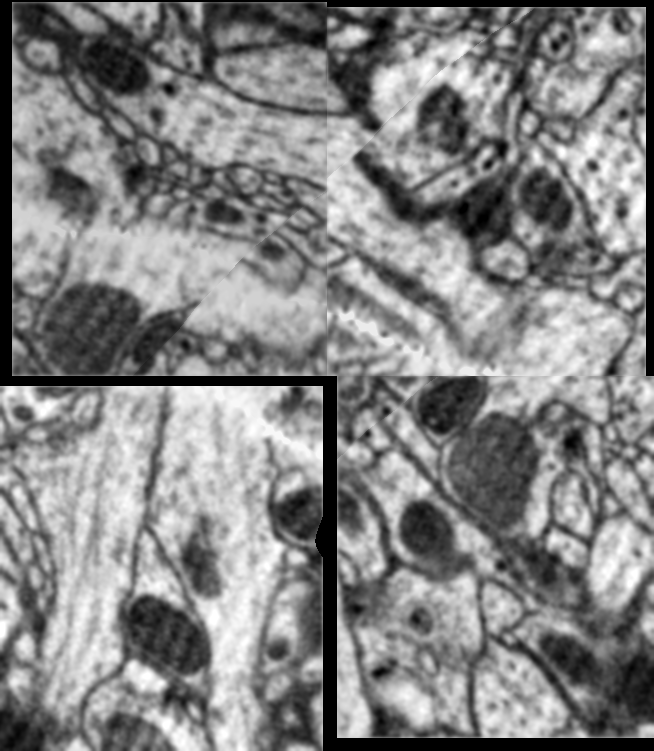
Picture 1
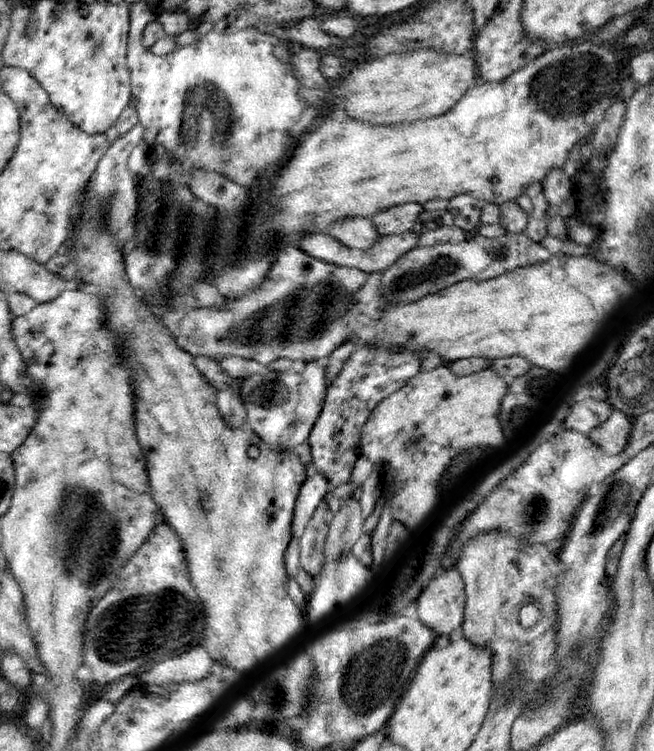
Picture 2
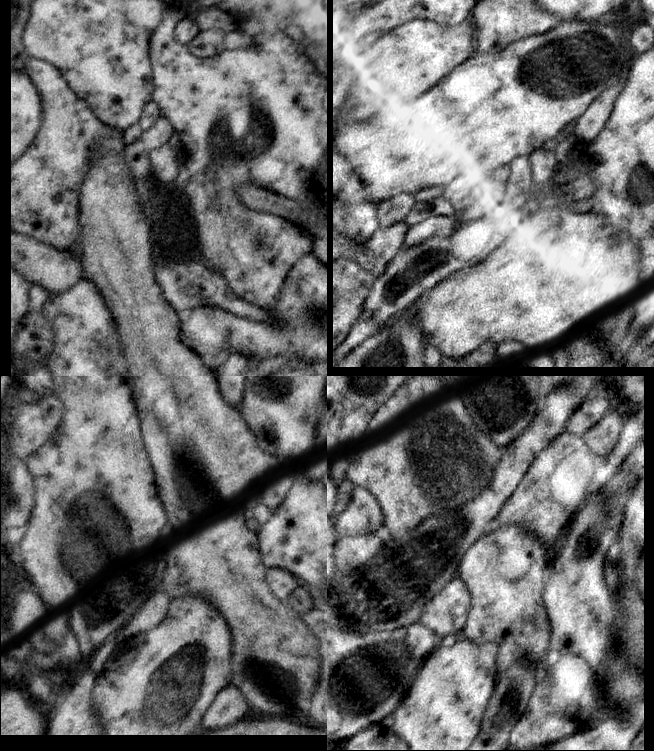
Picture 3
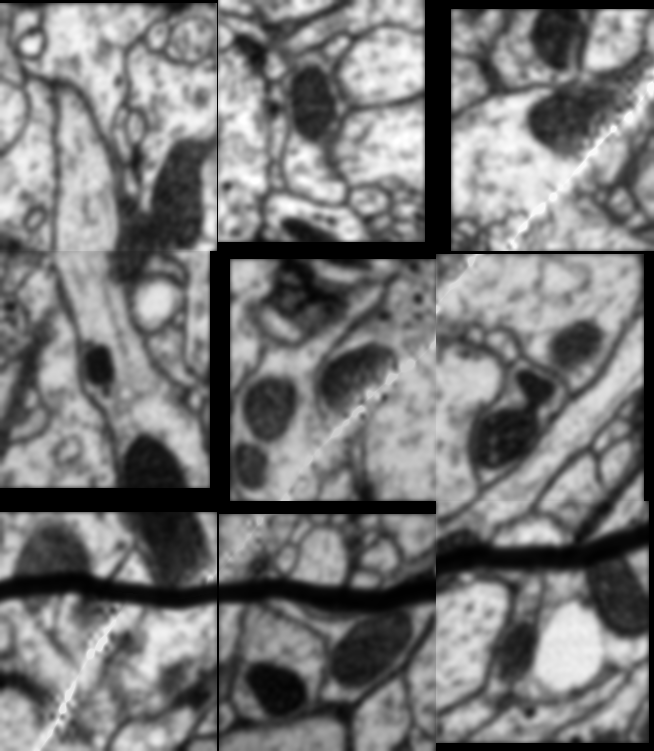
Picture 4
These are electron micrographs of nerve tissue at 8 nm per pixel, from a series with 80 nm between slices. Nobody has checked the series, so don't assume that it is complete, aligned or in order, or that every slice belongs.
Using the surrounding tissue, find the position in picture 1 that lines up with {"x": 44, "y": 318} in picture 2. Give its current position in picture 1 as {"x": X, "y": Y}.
{"x": 605, "y": 315}

